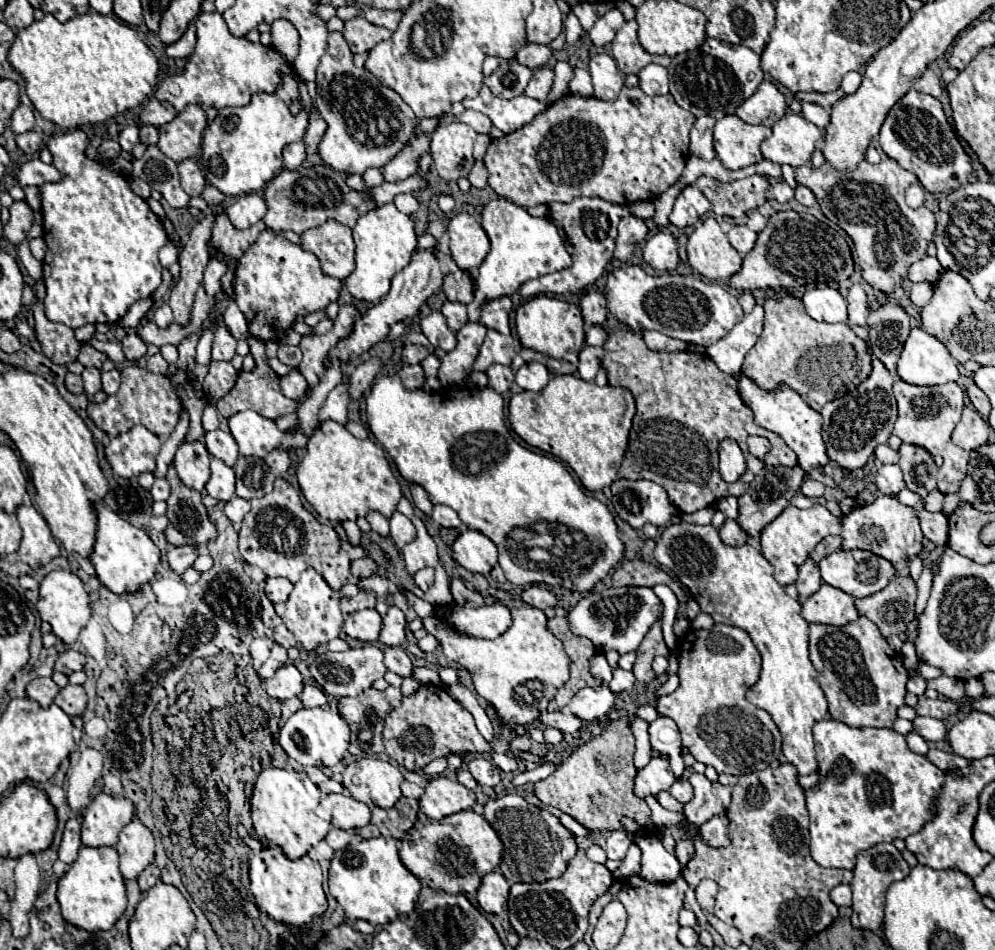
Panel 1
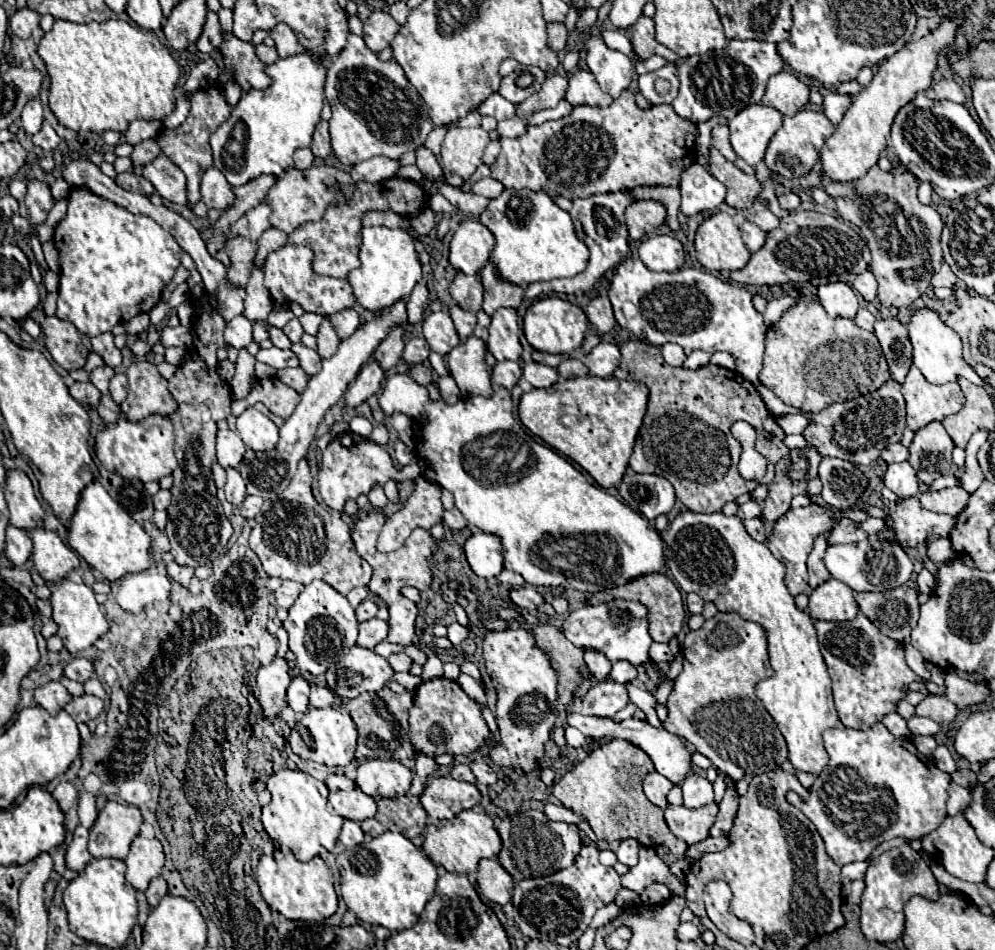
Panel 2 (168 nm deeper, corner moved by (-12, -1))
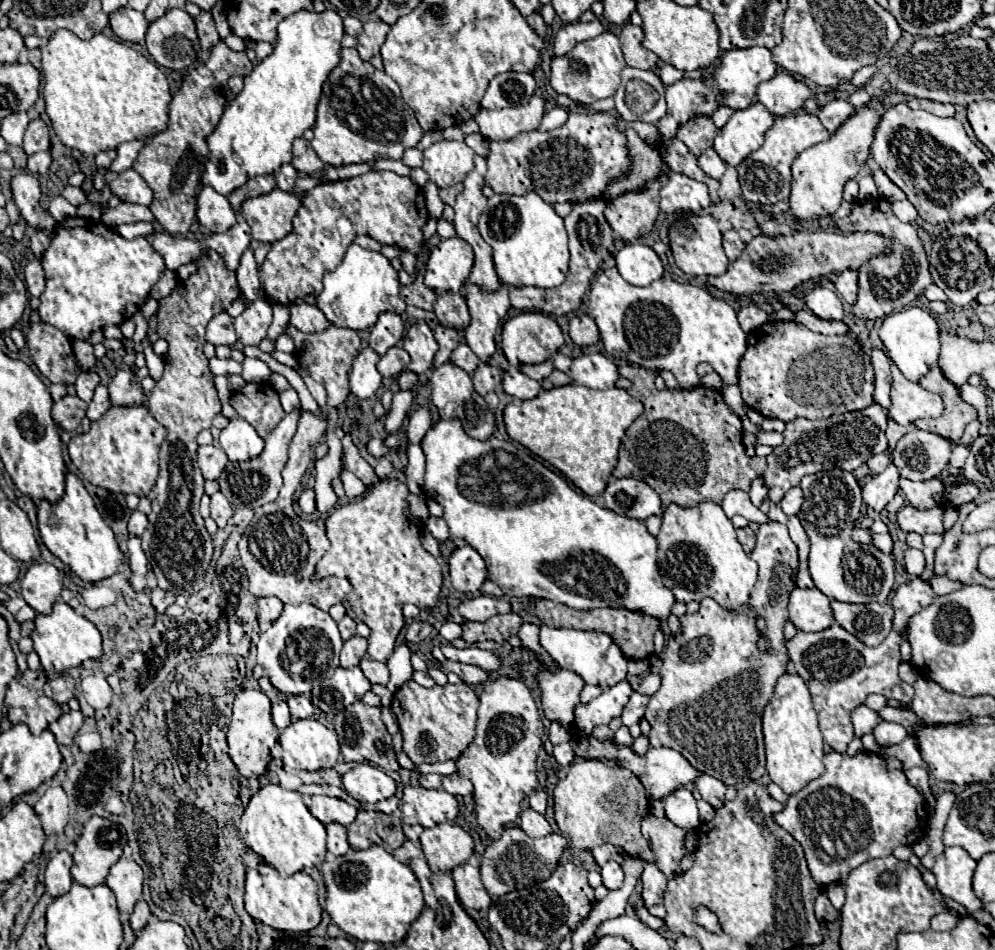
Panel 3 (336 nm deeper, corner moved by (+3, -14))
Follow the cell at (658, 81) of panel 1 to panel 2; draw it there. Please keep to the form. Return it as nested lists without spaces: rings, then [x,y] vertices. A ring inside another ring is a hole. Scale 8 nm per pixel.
[[[667,63],[667,65],[663,65],[661,69],[657,69],[653,73],[641,75],[639,77],[639,91],[645,95],[645,99],[651,105],[655,105],[655,103],[673,103],[673,99],[677,97],[677,91],[679,91],[677,67]]]

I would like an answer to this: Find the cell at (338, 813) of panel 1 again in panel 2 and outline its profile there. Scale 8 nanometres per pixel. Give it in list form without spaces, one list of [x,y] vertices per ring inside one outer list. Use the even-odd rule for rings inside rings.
[[[355,787],[353,791],[329,793],[329,805],[333,807],[333,811],[337,815],[351,819],[351,821],[357,821],[357,823],[371,819],[377,813],[375,799],[365,795],[359,787]]]

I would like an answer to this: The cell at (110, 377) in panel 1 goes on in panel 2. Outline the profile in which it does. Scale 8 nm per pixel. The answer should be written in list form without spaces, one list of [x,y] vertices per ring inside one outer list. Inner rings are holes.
[[[115,373],[111,379],[111,385],[109,385],[109,395],[113,397],[113,401],[121,403],[127,397],[127,391],[129,391],[127,377],[123,373]]]

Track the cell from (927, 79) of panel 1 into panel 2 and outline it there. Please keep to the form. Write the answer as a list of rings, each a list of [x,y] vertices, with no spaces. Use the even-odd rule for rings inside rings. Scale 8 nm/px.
[[[939,79],[933,83],[931,87],[935,99],[949,99],[949,101],[955,101],[955,103],[965,103],[965,95],[961,91],[961,87],[953,81],[953,79]]]

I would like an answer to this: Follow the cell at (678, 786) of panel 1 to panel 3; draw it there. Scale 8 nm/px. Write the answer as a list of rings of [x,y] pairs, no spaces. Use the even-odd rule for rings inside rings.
[[[678,788],[672,794],[668,794],[664,798],[664,806],[666,806],[666,816],[668,820],[672,820],[676,826],[692,832],[700,826],[698,820],[698,808],[696,808],[696,800],[692,796],[690,790],[686,788]]]

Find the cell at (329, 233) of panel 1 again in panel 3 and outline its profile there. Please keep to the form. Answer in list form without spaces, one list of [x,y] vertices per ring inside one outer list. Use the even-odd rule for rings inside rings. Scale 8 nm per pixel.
[[[372,170],[368,174],[318,184],[308,190],[298,208],[292,232],[274,242],[266,260],[258,266],[260,286],[264,298],[274,304],[294,304],[304,296],[322,292],[324,272],[336,268],[358,234],[372,236],[380,244],[398,246],[414,256],[422,252],[422,228],[428,222],[424,192],[408,176],[398,176],[386,170]]]

